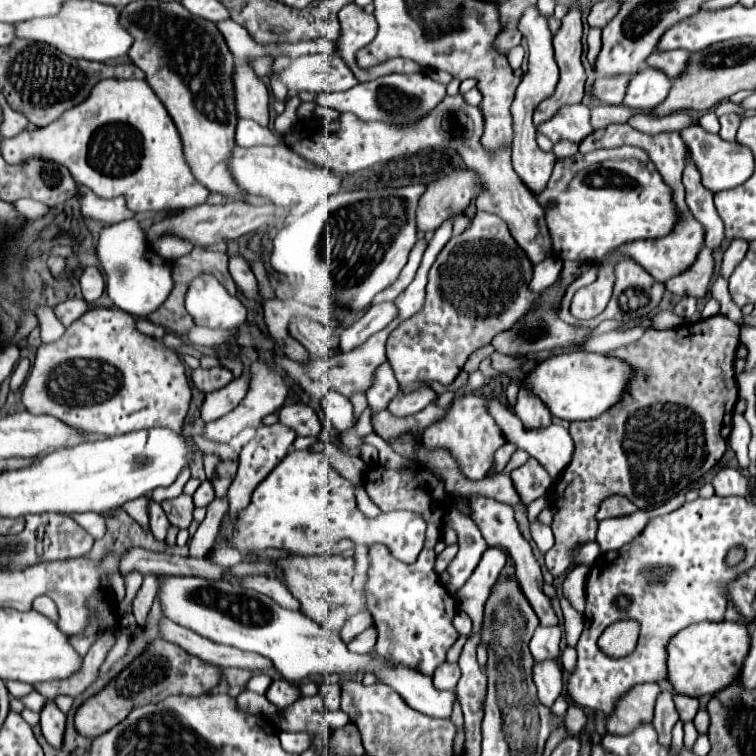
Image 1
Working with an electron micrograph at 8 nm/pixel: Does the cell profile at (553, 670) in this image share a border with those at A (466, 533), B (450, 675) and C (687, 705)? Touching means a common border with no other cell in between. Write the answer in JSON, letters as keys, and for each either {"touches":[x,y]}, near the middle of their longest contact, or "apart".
{"A":"apart","B":"apart","C":"apart"}

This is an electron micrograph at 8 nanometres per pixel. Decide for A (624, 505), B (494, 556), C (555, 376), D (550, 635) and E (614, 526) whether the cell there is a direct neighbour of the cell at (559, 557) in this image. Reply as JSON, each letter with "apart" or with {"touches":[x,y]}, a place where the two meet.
{"A":{"touches":[613,495]},"B":"apart","C":{"touches":[622,392]},"D":"apart","E":{"touches":[661,503]}}

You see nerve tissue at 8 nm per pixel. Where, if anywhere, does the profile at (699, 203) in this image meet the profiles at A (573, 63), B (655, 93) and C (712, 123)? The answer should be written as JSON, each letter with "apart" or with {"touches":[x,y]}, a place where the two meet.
{"A":"apart","B":"apart","C":"apart"}

